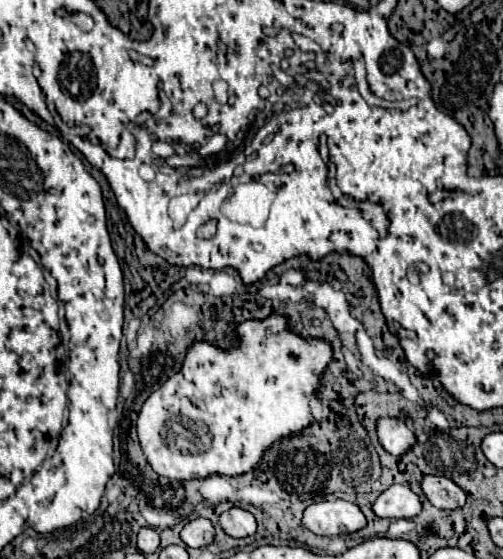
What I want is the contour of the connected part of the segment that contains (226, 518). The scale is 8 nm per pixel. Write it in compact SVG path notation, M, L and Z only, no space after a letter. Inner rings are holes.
M231 508L231 510L223 512L219 516L219 524L233 538L245 538L245 536L253 536L257 532L255 516L241 508Z

